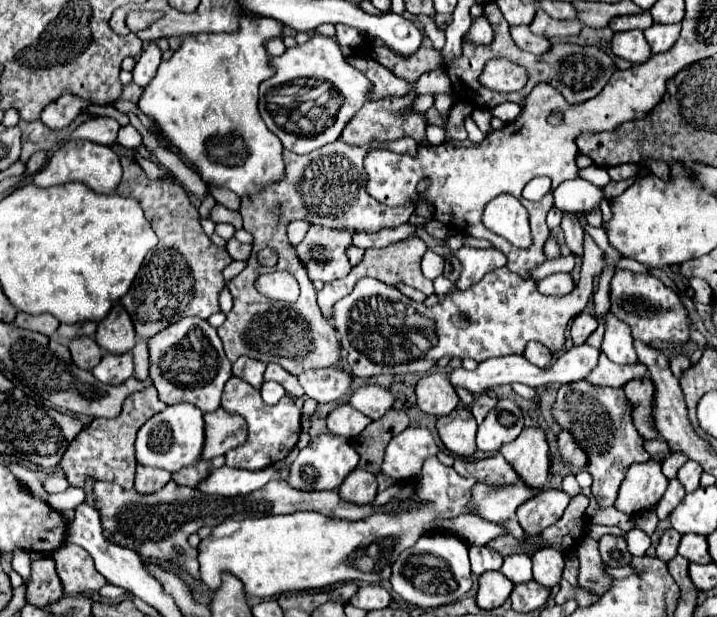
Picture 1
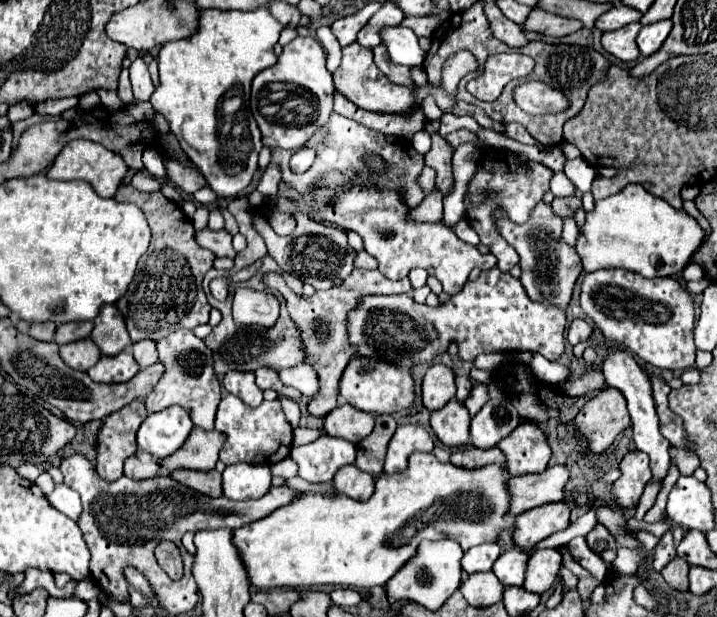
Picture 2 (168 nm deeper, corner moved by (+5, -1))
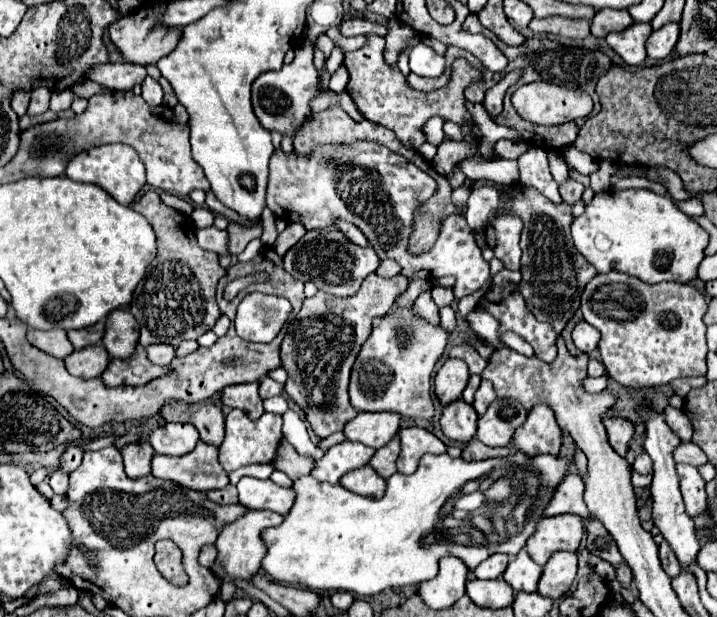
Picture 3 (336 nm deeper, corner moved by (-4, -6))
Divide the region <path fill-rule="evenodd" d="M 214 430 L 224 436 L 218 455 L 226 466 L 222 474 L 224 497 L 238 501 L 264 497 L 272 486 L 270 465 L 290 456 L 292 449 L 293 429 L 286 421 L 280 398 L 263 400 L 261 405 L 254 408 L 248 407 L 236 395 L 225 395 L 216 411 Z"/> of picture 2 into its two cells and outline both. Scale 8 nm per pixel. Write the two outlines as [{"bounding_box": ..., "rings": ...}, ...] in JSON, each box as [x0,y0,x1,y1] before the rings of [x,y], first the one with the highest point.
[{"bounding_box":[214,394,293,466],"rings":[[[228,394],[221,398],[216,411],[214,430],[224,436],[220,447],[219,460],[225,466],[236,463],[274,465],[290,456],[293,442],[293,429],[286,421],[280,398],[263,400],[258,407],[248,407],[236,395]]]},{"bounding_box":[222,465,272,501],"rings":[[[228,465],[222,474],[224,497],[238,501],[261,499],[269,492],[271,479],[272,473],[268,465]]]}]

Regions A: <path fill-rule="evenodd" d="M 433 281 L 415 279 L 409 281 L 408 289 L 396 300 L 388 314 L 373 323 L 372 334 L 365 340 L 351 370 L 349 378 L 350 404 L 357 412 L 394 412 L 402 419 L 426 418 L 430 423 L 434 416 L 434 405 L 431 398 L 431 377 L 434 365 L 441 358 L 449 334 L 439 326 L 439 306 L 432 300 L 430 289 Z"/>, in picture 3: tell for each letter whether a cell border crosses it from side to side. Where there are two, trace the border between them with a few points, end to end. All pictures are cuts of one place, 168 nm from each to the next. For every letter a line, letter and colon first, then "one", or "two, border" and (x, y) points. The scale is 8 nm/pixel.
A: two, border (429, 291), (422, 292), (412, 303), (410, 310), (418, 318), (438, 325)

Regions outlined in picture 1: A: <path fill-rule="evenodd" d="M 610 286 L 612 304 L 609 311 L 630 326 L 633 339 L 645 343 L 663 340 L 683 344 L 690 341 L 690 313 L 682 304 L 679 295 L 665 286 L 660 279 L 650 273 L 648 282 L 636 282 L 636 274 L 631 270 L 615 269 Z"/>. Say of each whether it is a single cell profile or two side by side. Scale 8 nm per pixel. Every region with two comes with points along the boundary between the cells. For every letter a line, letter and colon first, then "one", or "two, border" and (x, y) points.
A: one

